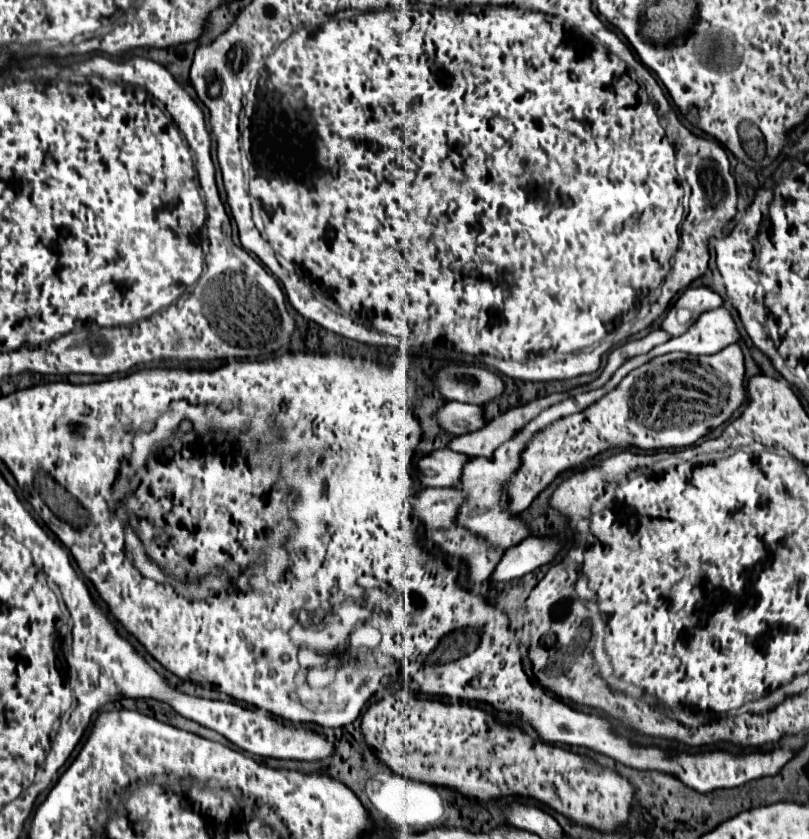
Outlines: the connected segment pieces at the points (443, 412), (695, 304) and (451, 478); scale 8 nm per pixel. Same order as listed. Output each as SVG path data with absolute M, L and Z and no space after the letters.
M446 402L438 414L436 414L438 424L456 436L464 432L476 432L484 428L484 408L476 404L462 404L462 402Z
M688 288L666 314L662 328L672 336L682 336L692 326L696 316L720 306L722 306L722 298L714 290Z
M450 448L434 450L432 454L418 460L418 478L424 486L454 486L460 478L460 468L470 460Z

